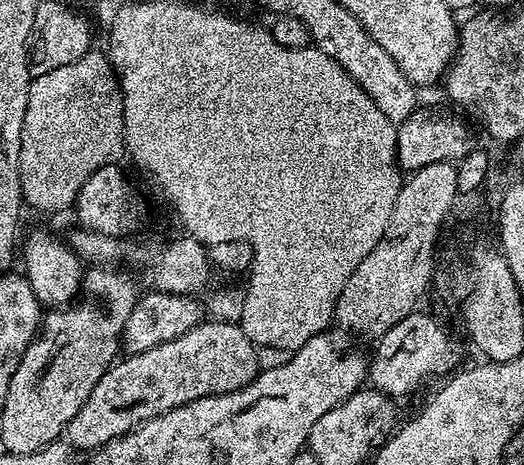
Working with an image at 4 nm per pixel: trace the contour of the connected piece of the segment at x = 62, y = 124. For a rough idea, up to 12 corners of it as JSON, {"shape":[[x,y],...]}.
{"shape":[[103,51],[31,77],[23,203],[73,207],[125,155]]}

